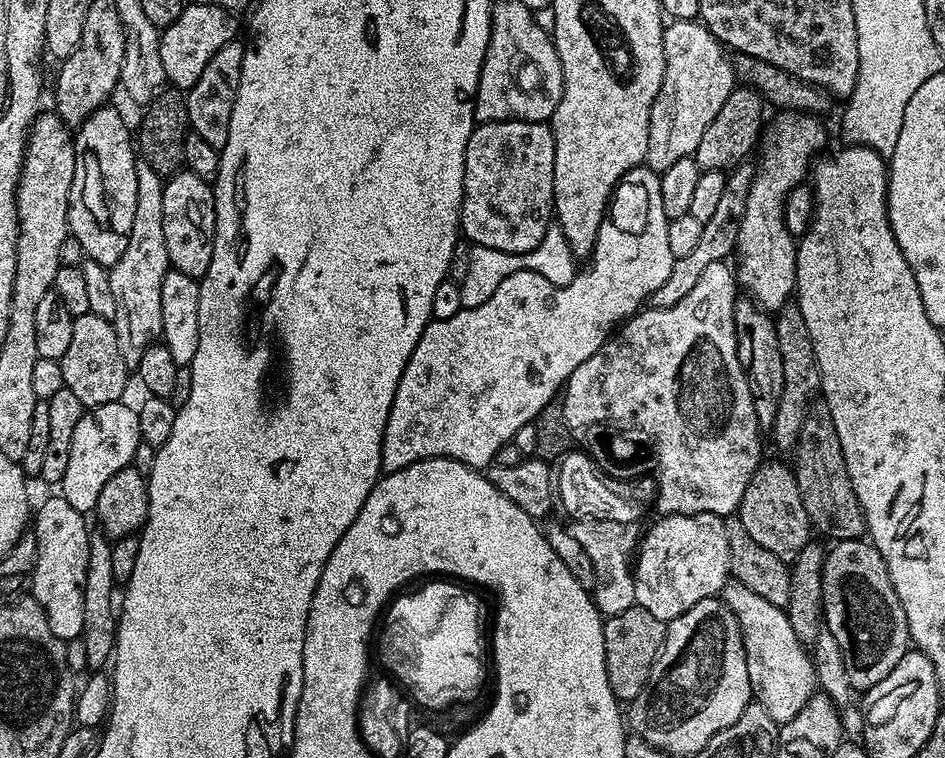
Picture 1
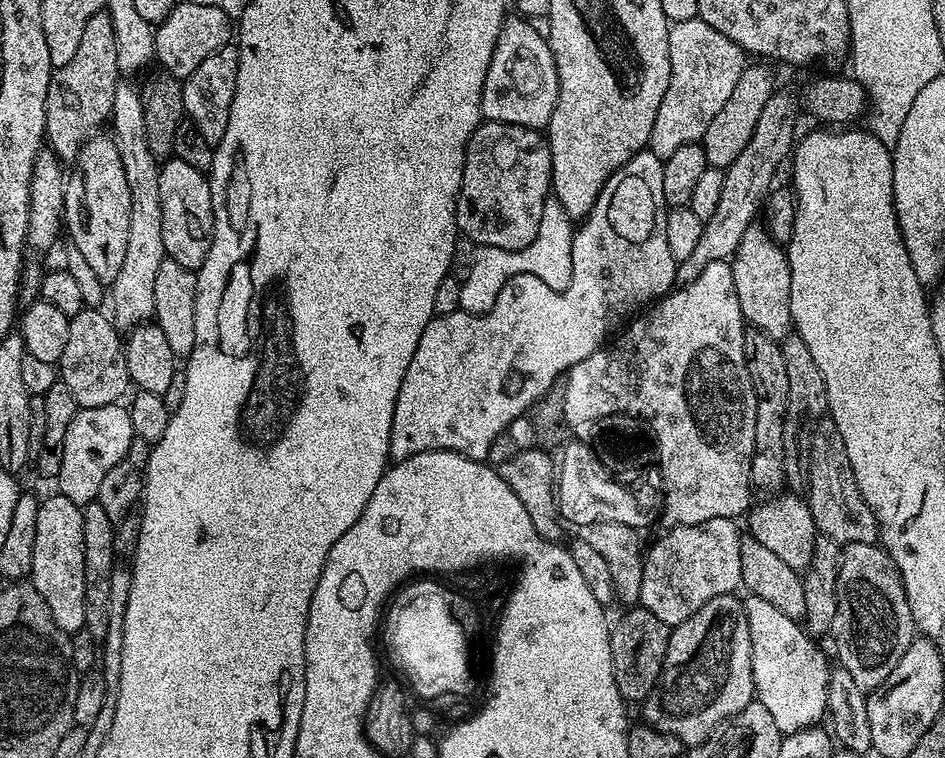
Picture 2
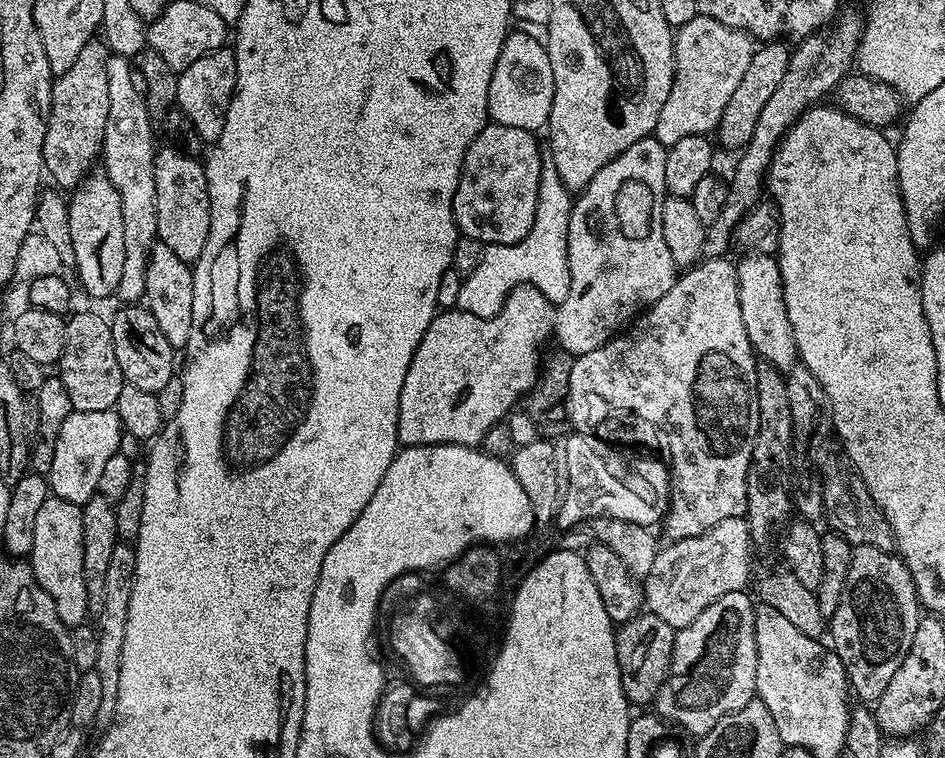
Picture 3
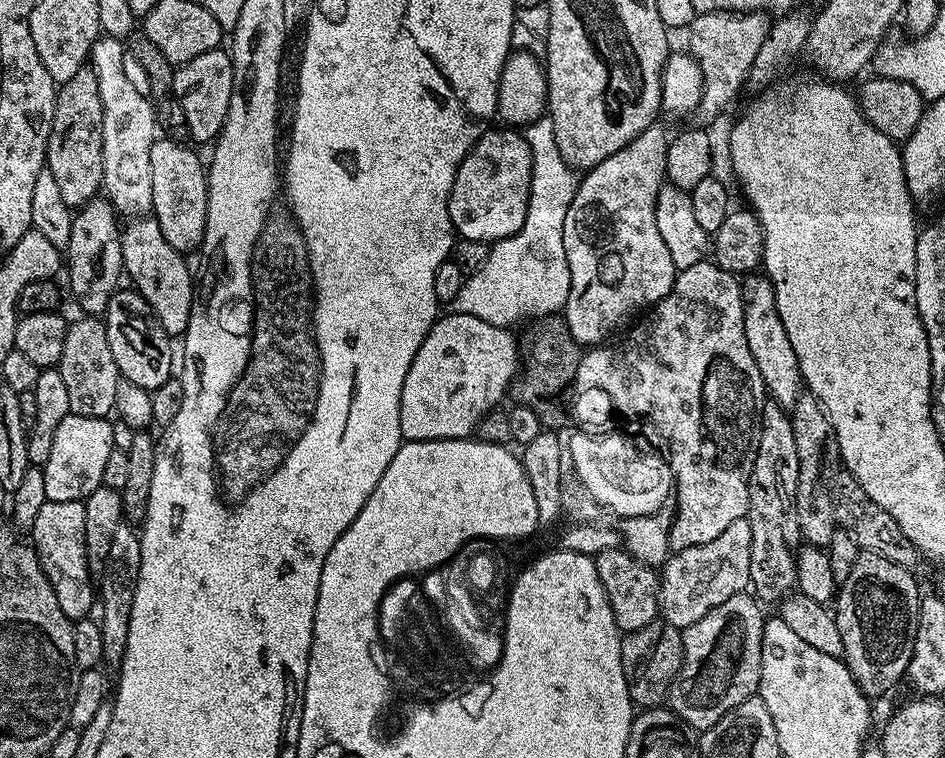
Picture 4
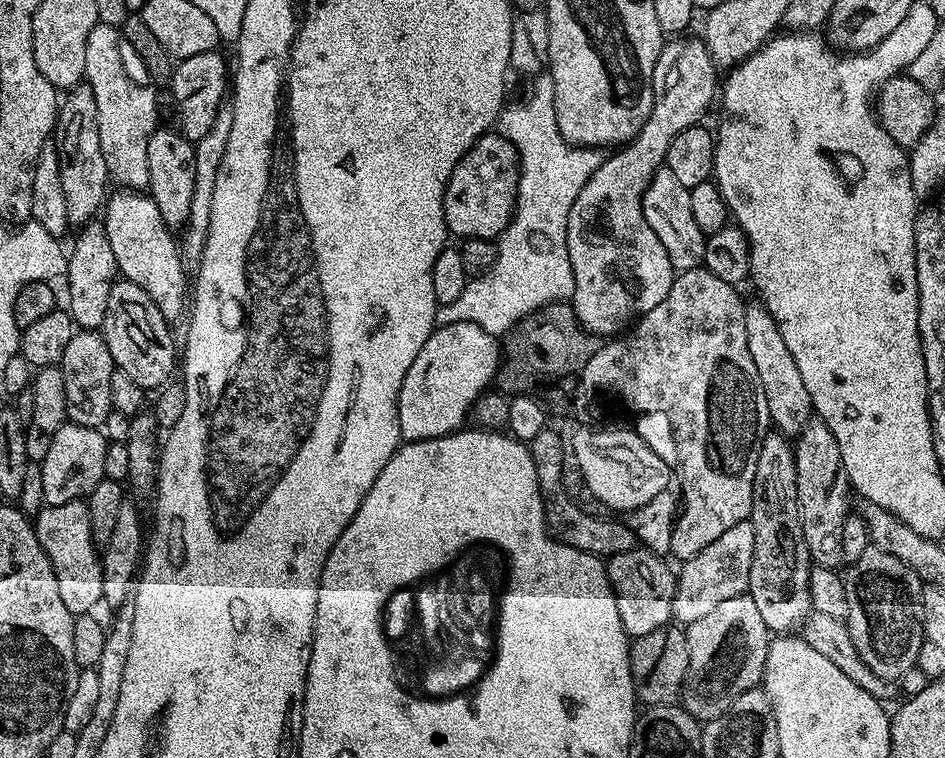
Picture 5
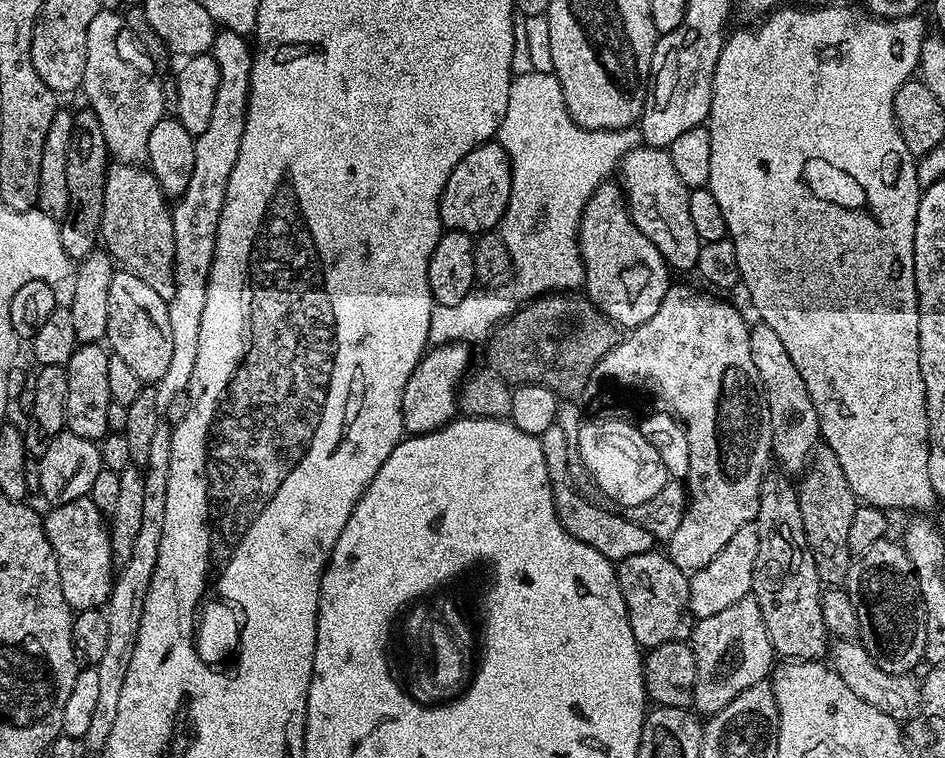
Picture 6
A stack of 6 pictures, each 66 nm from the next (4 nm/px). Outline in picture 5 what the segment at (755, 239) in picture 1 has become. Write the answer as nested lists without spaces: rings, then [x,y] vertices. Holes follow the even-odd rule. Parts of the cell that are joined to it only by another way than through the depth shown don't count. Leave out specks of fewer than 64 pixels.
[[[759,302],[749,303],[744,309],[746,318],[746,346],[750,346],[750,358],[754,358],[754,370],[758,370],[758,382],[766,394],[768,419],[775,431],[789,438],[800,435],[808,421],[813,419],[814,409],[810,394],[806,394],[806,385],[802,383],[802,374],[794,366],[794,357],[782,339],[778,326],[771,314]]]

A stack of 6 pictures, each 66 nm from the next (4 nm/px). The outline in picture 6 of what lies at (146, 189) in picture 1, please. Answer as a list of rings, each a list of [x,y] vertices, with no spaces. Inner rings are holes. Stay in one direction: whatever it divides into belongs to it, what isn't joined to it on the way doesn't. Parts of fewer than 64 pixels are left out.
[[[101,7],[96,13],[94,22],[90,22],[90,30],[86,30],[86,74],[82,85],[82,93],[88,99],[87,107],[98,118],[102,126],[102,134],[106,138],[109,157],[121,164],[143,165],[148,159],[148,147],[150,146],[150,130],[158,126],[160,120],[165,119],[164,92],[156,80],[135,72],[124,61],[120,53],[120,31],[125,31],[126,25],[123,15],[111,8]]]

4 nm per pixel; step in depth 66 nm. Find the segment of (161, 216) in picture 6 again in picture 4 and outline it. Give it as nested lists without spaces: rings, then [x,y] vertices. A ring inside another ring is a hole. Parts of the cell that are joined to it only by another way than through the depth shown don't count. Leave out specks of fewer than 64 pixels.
[[[132,218],[123,225],[120,234],[124,272],[132,275],[135,291],[146,298],[150,310],[154,310],[154,318],[162,322],[162,330],[173,338],[183,337],[188,329],[190,314],[194,303],[194,284],[192,288],[192,272],[188,269],[185,257],[166,238],[162,238],[162,230],[155,218]]]

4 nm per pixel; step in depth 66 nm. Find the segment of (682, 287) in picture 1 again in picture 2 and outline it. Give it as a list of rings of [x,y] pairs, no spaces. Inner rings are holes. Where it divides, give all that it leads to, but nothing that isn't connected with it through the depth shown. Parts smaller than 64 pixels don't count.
[[[780,90],[773,91],[770,102],[766,102],[766,106],[762,110],[762,115],[758,118],[758,126],[754,126],[754,134],[750,134],[750,142],[746,142],[746,146],[742,149],[742,154],[738,154],[738,158],[734,158],[734,162],[730,162],[730,166],[723,169],[724,181],[722,182],[722,194],[719,195],[718,206],[715,207],[715,213],[711,215],[710,220],[704,222],[702,238],[698,238],[698,247],[690,253],[690,258],[677,263],[677,285],[683,286],[694,282],[694,278],[698,278],[698,274],[702,274],[702,270],[706,270],[706,266],[710,266],[710,262],[728,260],[736,253],[738,242],[742,242],[742,234],[746,234],[746,230],[757,219],[756,211],[758,213],[761,211],[762,205],[774,188],[772,179],[776,176],[776,167],[783,160],[785,163],[793,151],[794,141],[798,136],[798,131],[796,132],[796,108],[798,112],[797,97],[795,100],[788,92],[780,92]]]

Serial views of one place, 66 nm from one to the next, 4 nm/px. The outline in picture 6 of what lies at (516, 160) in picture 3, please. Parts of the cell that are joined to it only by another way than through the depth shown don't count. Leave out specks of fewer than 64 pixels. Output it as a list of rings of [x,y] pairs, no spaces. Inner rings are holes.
[[[498,142],[480,144],[450,174],[440,195],[440,222],[453,232],[483,234],[491,232],[504,219],[512,189],[512,163],[508,151]]]

